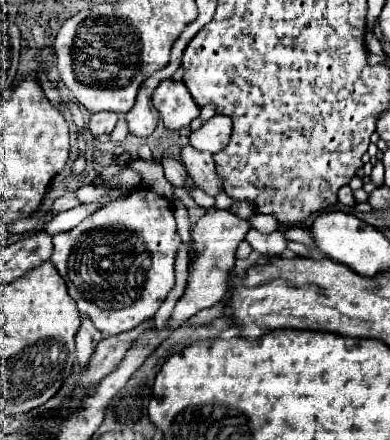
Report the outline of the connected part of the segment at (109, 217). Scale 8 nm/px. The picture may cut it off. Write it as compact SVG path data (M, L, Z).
M141 187L135 189L129 197L101 207L83 219L73 231L55 235L51 261L65 279L69 295L75 299L79 313L89 315L103 337L109 337L135 329L139 323L153 319L155 311L161 307L167 293L175 285L175 255L179 243L181 237L175 229L171 201L151 189Z

